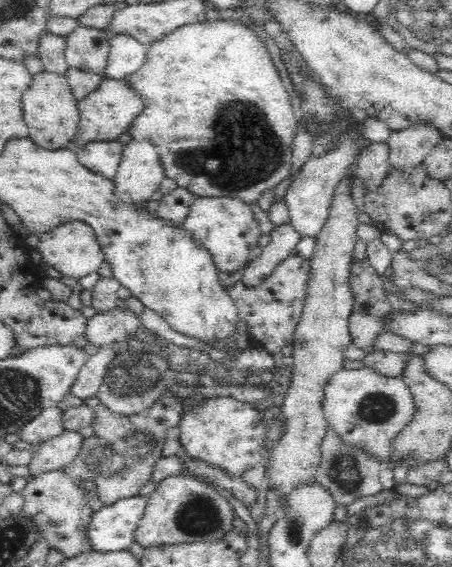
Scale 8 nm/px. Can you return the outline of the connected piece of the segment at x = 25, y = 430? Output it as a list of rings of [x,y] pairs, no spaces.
[[[58,406],[43,409],[43,412],[38,417],[34,417],[32,421],[26,423],[17,432],[18,437],[33,446],[40,442],[48,441],[52,437],[58,437],[64,431],[62,413]]]

